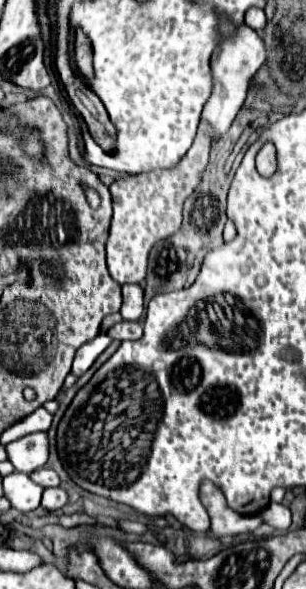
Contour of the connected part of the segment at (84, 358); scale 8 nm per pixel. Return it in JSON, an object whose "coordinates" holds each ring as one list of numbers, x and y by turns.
{"coordinates":[[100,333,94,341,84,343,84,345,76,351,74,365,72,365,72,373,78,375,78,377,84,375,84,373,92,367,92,363,98,359,98,355,100,355,110,343,112,343,112,339,110,339,108,335,104,335,104,333]]}

